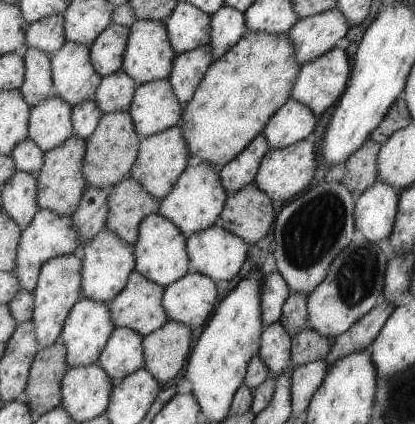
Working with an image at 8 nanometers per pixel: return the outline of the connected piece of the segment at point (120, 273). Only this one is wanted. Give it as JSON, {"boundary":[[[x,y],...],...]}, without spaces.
{"boundary":[[[104,227],[99,234],[85,243],[83,259],[83,295],[110,303],[126,289],[130,276],[137,266],[135,247],[119,233]]]}

